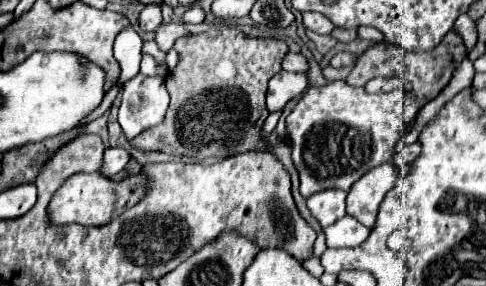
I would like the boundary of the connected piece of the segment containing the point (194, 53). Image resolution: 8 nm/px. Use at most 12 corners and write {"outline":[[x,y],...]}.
{"outline":[[178,38],[162,124],[132,144],[198,160],[266,150],[288,44]]}

